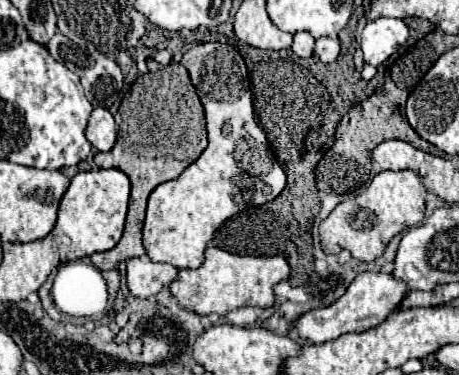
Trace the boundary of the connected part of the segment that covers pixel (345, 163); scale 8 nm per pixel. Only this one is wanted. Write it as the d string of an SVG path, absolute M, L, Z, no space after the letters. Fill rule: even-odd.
M390 77L386 79L384 87L374 91L368 99L356 103L340 121L336 129L336 139L334 145L324 153L316 167L316 185L324 193L352 193L364 187L370 181L370 153L372 149L386 141L386 139L400 139L408 141L410 145L430 151L430 143L420 139L420 135L410 127L404 107L406 107L408 91L404 87L398 87ZM354 161L354 163L350 163Z

